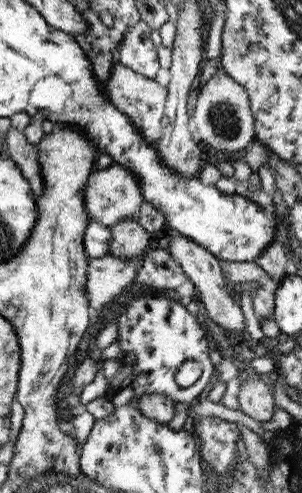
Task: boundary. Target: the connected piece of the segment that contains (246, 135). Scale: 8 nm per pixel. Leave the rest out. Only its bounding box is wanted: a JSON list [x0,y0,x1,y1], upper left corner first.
[190,73,254,154]

